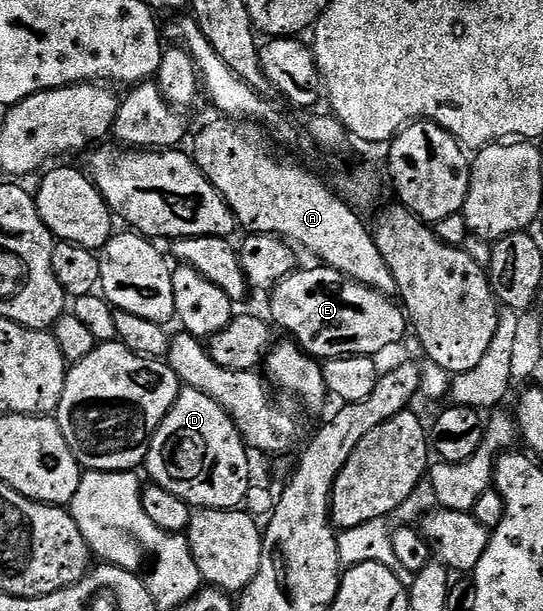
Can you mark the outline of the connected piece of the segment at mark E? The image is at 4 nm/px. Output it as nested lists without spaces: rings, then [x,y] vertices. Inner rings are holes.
[[[316,266],[309,268],[306,272],[294,270],[285,279],[277,283],[272,289],[269,300],[269,312],[273,315],[272,323],[290,332],[292,339],[308,355],[318,361],[334,360],[340,356],[372,356],[376,357],[377,352],[397,344],[407,332],[407,316],[402,305],[391,299],[388,295],[374,291],[362,284],[356,284],[353,280],[346,280],[344,274],[336,272],[334,268]]]

